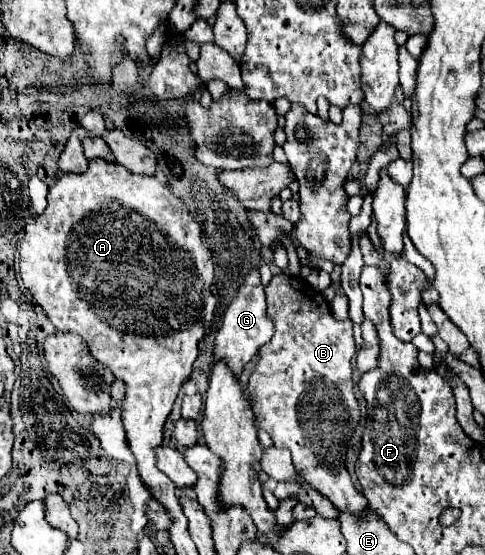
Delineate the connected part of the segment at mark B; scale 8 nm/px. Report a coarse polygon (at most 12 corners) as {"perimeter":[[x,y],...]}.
{"perimeter":[[277,274],[275,334],[249,376],[255,422],[337,510],[359,426],[351,320]]}

